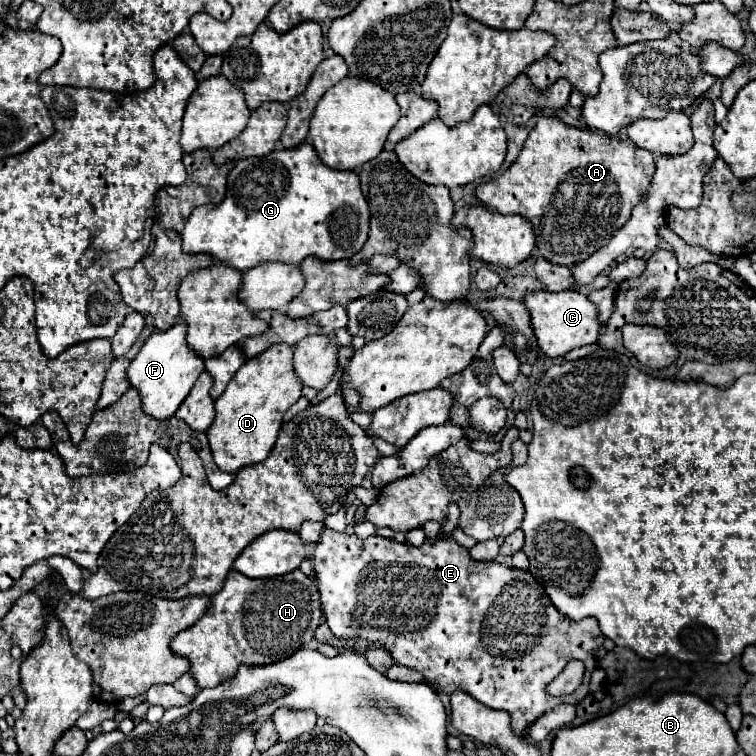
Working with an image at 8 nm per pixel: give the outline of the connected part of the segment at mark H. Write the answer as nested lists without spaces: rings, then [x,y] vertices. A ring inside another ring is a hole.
[[[299,568],[277,578],[247,578],[237,570],[231,570],[227,574],[227,582],[221,592],[217,592],[211,600],[211,606],[207,614],[195,622],[191,628],[179,632],[171,640],[171,650],[175,654],[187,656],[191,662],[191,672],[199,684],[199,688],[213,688],[225,678],[231,678],[239,664],[273,664],[279,662],[281,658],[287,658],[289,654],[295,654],[299,648],[311,642],[315,628],[323,622],[321,614],[321,602],[319,602],[319,592],[317,584],[311,576],[305,576]],[[305,634],[311,634],[307,640]]]

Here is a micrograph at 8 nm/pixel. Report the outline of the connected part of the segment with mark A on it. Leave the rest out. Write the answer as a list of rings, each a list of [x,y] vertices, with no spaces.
[[[555,116],[537,120],[517,160],[497,178],[475,188],[477,198],[501,212],[525,216],[535,230],[537,254],[571,266],[605,246],[625,226],[655,174],[655,158],[645,148],[567,126]]]

